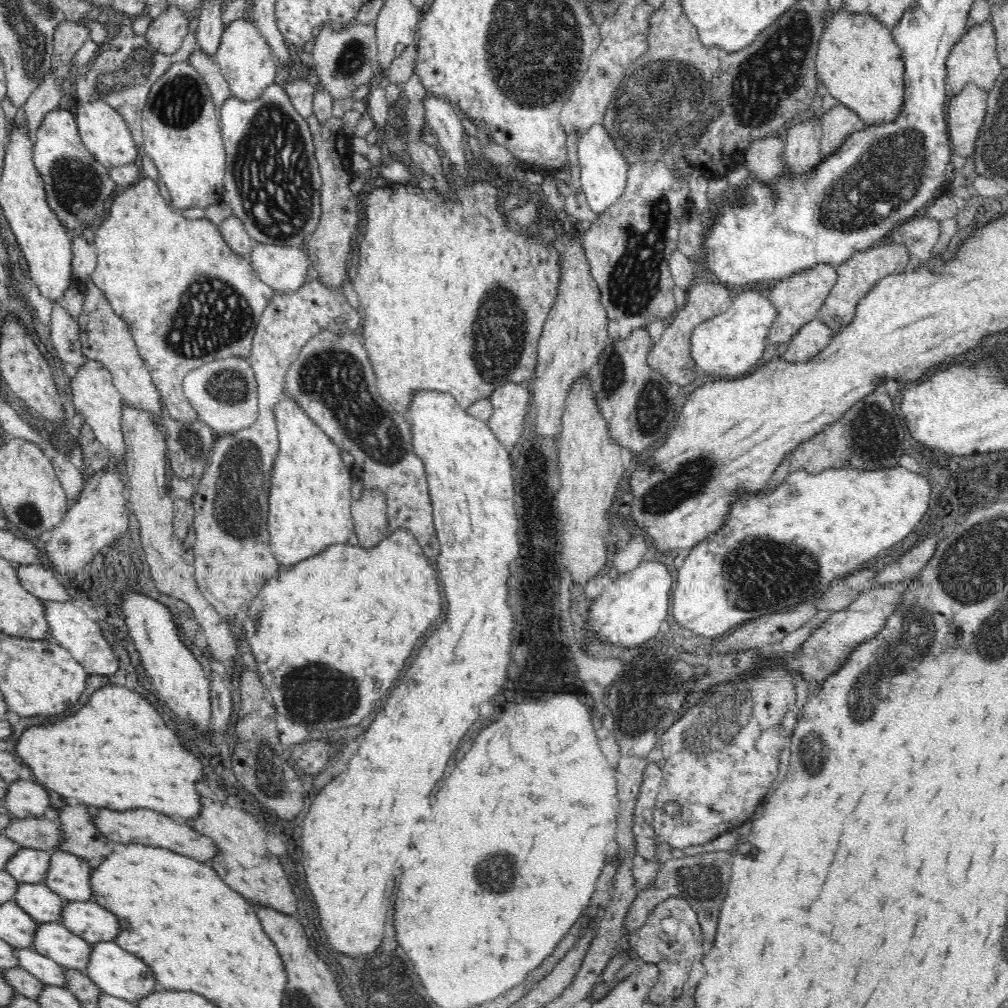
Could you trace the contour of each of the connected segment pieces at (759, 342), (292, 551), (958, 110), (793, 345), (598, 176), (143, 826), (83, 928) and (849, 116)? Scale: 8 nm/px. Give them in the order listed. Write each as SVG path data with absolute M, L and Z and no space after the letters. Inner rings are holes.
M750 286L738 288L735 291L730 308L718 316L699 324L691 336L691 353L694 362L700 370L718 376L744 376L764 354L767 336L771 324L775 321L778 311L765 292L756 292Z
M284 394L275 406L276 422L279 436L279 453L275 458L269 492L268 532L270 546L276 560L284 566L298 564L307 558L324 552L333 544L346 544L353 533L351 515L352 477L340 457L340 449L326 436L319 426Z
M974 83L964 88L948 102L947 132L953 152L973 157L976 141L987 113L988 93Z
M820 318L805 324L783 349L782 360L803 363L820 354L832 340L834 331Z
M601 124L591 126L579 137L578 161L584 198L591 210L600 214L614 204L626 187L628 165L623 154L616 149L608 131Z
M90 808L92 823L106 838L116 844L148 844L150 846L166 848L179 855L184 855L201 863L208 863L218 849L214 847L212 839L192 831L188 824L172 822L168 816L152 810L130 810L130 812L112 812L106 808Z
M64 900L57 922L87 943L112 941L118 934L118 917L94 900Z
M838 103L834 108L825 111L821 127L822 136L819 148L825 159L832 156L853 132L864 129L866 124L852 109Z

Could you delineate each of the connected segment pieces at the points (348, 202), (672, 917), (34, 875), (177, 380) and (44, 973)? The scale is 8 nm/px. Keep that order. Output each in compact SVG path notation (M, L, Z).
M330 117L324 124L314 118L307 118L308 128L315 147L315 158L321 175L322 187L320 202L322 214L316 230L308 237L304 244L309 263L318 272L318 279L329 290L340 290L346 273L346 258L350 250L350 236L358 222L357 196L350 191L350 184L354 178L352 166L353 148L348 137L342 133L342 120Z
M670 897L658 903L650 913L650 918L631 936L629 945L634 950L634 955L640 956L643 962L652 962L659 968L657 983L648 996L656 1004L680 996L692 964L704 956L702 930L696 913L686 899L680 897Z
M19 847L3 865L3 870L17 882L43 883L48 872L48 862L49 851Z
M145 175L138 183L127 187L126 191L116 196L110 206L110 215L103 223L100 223L95 229L95 238L93 245L96 247L97 263L96 268L91 276L93 284L108 299L110 307L116 311L116 314L122 318L122 321L128 326L128 331L132 335L132 340L138 349L140 358L144 361L145 366L149 370L153 383L161 396L162 402L172 419L186 424L187 427L193 427L194 422L200 420L194 407L189 403L185 392L183 391L183 378L192 369L200 368L203 364L215 360L222 360L228 357L240 357L246 359L250 356L251 344L253 341L256 327L261 319L264 309L275 295L275 291L263 284L256 274L253 266L246 262L242 256L236 255L226 241L222 239L218 226L208 222L206 219L188 220L181 216L180 212L176 212L166 204L166 200L162 197L158 184L147 178Z
M13 947L12 953L18 959L20 967L33 974L46 985L65 986L64 967L57 962L46 956L41 956L38 952L34 952L32 948Z

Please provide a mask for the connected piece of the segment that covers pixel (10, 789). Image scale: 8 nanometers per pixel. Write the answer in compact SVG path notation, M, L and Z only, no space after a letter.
M30 780L7 783L6 796L1 800L10 814L18 818L43 816L50 806L48 792Z

